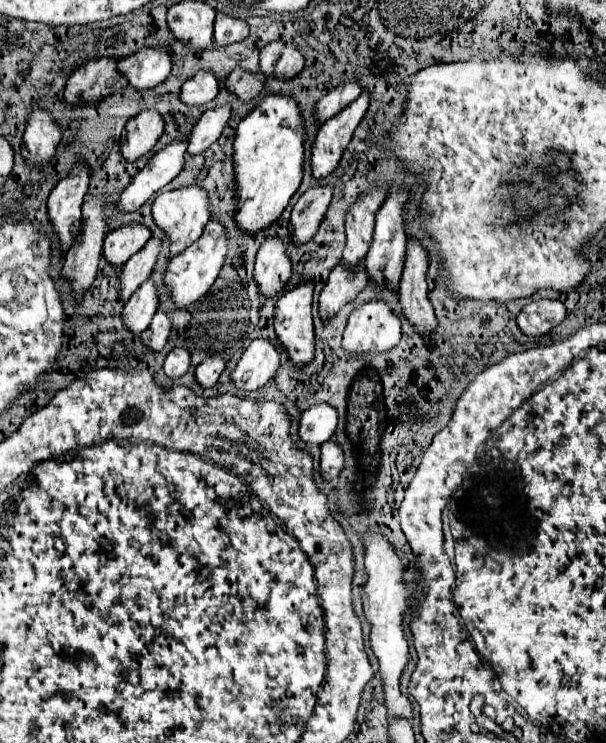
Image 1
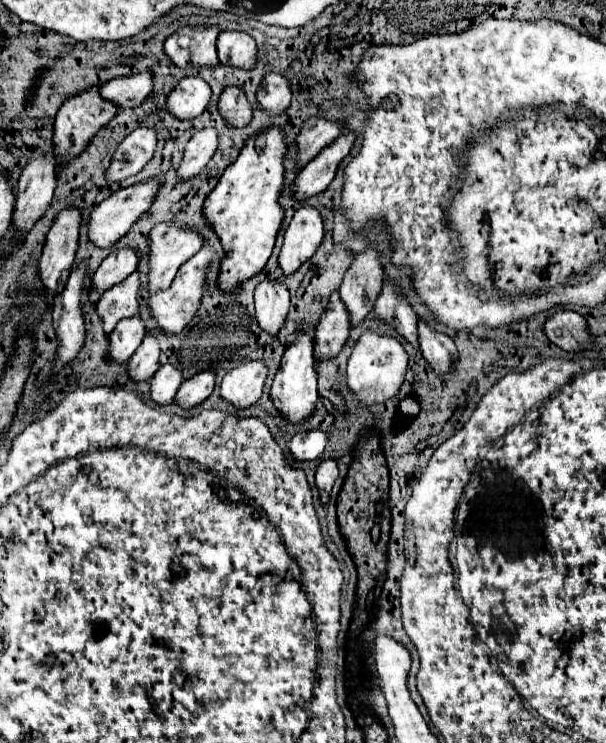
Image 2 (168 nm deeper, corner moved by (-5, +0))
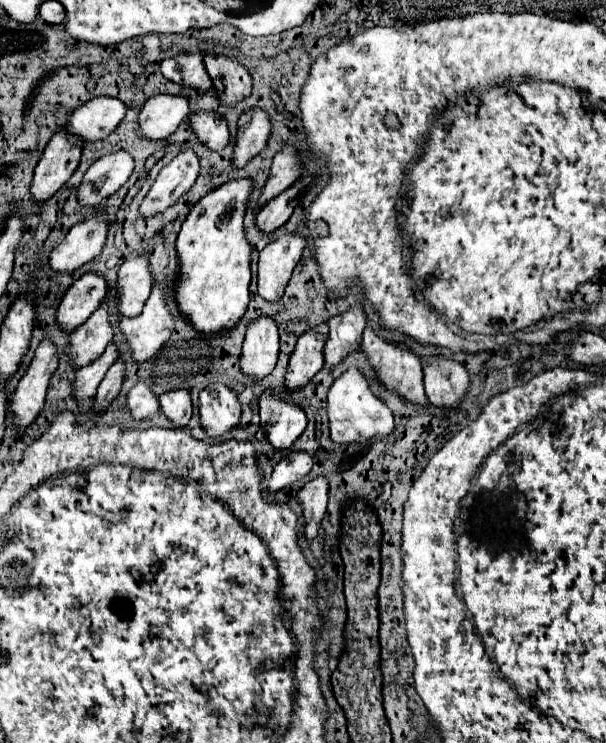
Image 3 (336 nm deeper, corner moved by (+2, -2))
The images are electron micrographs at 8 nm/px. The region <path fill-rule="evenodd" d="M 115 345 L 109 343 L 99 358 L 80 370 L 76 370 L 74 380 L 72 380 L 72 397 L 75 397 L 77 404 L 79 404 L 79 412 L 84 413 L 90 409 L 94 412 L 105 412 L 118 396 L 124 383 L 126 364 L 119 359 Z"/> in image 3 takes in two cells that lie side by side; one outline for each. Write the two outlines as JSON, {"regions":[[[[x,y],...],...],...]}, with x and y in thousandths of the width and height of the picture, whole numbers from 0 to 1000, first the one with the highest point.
{"regions":[[[[180,462],[163,482],[132,498],[125,498],[122,511],[119,511],[119,534],[124,534],[127,544],[130,544],[130,555],[139,556],[152,550],[167,511],[185,490],[196,483],[190,464]]],[[[193,483],[185,490],[160,522],[150,552],[155,555],[173,555],[173,552],[178,552],[178,546],[195,533],[205,515],[206,491],[200,483]]]]}

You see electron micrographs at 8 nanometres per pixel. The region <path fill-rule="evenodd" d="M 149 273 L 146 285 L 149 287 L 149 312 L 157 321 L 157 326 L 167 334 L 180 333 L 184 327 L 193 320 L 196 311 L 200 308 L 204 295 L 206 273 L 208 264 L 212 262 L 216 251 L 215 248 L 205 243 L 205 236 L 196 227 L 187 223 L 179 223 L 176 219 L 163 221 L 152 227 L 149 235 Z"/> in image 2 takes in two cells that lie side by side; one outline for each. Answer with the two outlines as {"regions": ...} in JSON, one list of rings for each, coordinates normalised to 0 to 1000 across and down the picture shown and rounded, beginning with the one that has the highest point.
{"regions":[[[[290,295],[269,297],[251,306],[246,316],[246,367],[241,384],[246,386],[246,396],[251,397],[264,390],[276,389],[297,362],[312,347],[322,345],[338,328],[338,318],[323,306],[309,300],[295,300]]],[[[338,327],[322,345],[312,347],[297,358],[281,386],[248,397],[244,404],[246,420],[259,432],[259,439],[272,448],[297,448],[318,431],[323,419],[330,415],[333,398],[337,397],[343,355],[350,353],[355,342],[358,342],[355,334]]]]}

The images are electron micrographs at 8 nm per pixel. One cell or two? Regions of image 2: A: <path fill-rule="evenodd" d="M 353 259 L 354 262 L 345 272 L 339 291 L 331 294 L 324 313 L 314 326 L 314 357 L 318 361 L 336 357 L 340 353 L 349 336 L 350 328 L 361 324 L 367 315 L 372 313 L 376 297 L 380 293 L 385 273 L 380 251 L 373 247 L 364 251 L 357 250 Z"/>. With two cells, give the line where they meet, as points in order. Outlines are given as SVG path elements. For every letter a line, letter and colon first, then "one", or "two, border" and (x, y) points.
A: two, border (339, 291), (339, 298), (349, 313), (351, 326)

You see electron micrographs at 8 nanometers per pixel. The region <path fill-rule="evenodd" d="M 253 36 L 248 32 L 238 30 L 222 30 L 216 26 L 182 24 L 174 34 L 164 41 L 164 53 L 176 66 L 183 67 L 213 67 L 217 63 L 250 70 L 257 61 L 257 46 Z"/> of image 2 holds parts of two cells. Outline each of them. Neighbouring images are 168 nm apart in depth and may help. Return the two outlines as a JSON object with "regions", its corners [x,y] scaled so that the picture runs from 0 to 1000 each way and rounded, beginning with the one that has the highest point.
{"regions":[[[[300,32],[271,55],[271,71],[297,92],[358,89],[361,44],[356,35]]],[[[366,40],[358,51],[361,85],[413,94],[424,82],[424,62],[417,48],[393,40]]]]}

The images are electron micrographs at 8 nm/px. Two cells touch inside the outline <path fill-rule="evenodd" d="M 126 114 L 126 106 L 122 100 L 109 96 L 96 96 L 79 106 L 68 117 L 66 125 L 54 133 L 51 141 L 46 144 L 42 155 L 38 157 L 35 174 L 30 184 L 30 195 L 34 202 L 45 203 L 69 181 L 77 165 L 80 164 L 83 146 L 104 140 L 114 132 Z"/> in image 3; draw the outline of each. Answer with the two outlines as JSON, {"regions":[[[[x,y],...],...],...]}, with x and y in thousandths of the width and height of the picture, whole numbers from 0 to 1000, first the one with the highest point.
{"regions":[[[[158,129],[135,143],[130,143],[112,157],[112,163],[106,172],[119,183],[129,184],[137,191],[137,197],[172,188],[175,183],[188,178],[201,164],[208,153],[208,143],[201,135],[180,129]]],[[[102,170],[76,194],[63,211],[58,234],[50,248],[56,272],[74,273],[114,244],[132,221],[137,191]]]]}

